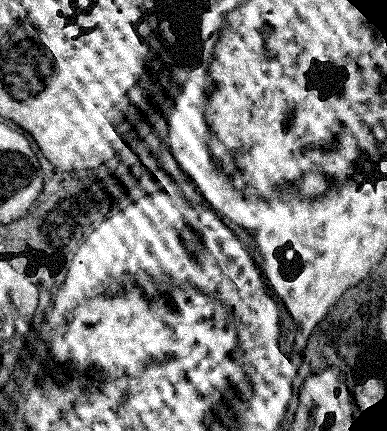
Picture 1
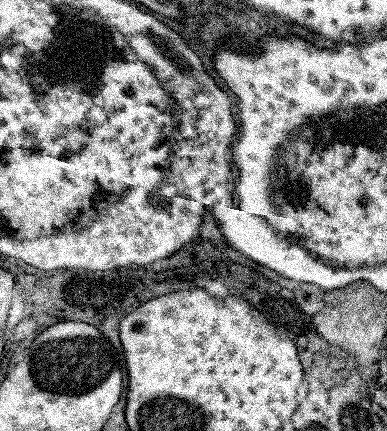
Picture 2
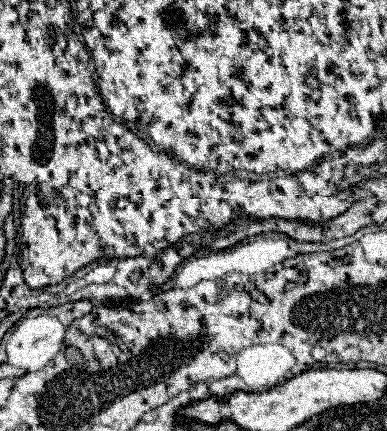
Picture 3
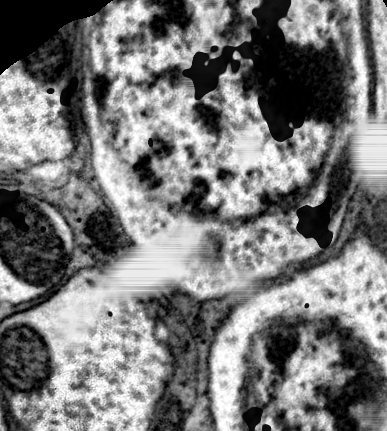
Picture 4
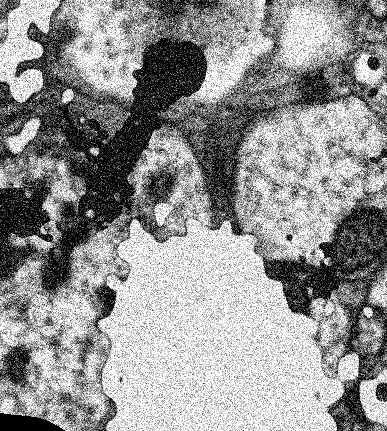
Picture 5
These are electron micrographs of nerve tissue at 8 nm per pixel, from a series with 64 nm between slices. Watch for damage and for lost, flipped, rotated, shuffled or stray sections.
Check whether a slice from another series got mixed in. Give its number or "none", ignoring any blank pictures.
3

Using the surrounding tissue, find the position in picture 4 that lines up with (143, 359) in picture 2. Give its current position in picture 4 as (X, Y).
(65, 305)

